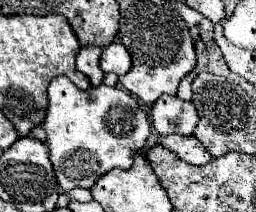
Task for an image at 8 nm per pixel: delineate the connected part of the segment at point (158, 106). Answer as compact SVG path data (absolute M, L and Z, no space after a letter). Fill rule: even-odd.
M162 95L152 105L152 125L160 135L192 135L198 123L198 113L192 101L184 101L176 95Z

